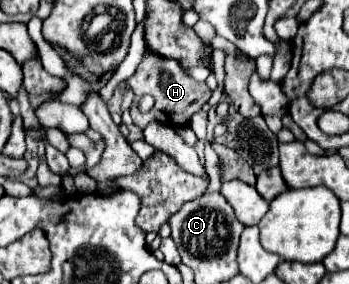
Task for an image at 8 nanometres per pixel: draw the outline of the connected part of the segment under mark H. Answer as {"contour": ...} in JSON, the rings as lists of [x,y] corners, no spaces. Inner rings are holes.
{"contour":[[[145,48],[143,52],[143,58],[141,58],[141,64],[137,66],[135,74],[131,78],[125,80],[127,86],[133,90],[135,98],[139,98],[141,94],[151,94],[155,98],[155,106],[147,112],[147,114],[139,114],[135,108],[131,112],[131,118],[133,122],[139,126],[139,128],[145,128],[149,122],[161,122],[161,124],[167,124],[171,128],[179,128],[179,126],[185,126],[191,118],[191,114],[199,112],[201,106],[209,100],[211,96],[211,90],[207,88],[207,84],[199,84],[197,80],[193,80],[181,66],[177,60],[171,60],[171,58],[161,58],[159,54],[151,54],[149,48]]]}

